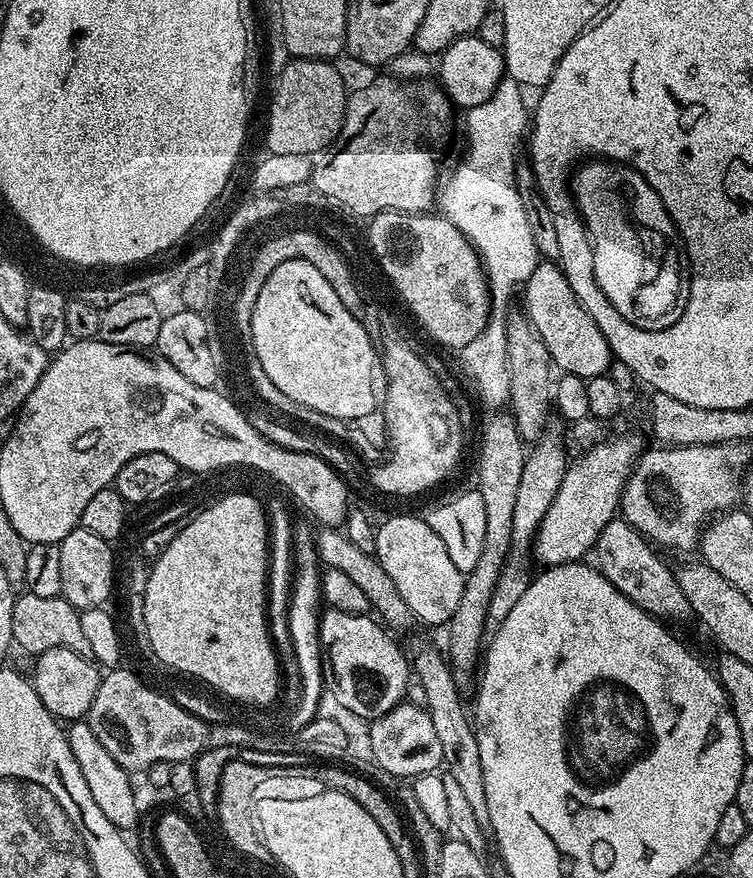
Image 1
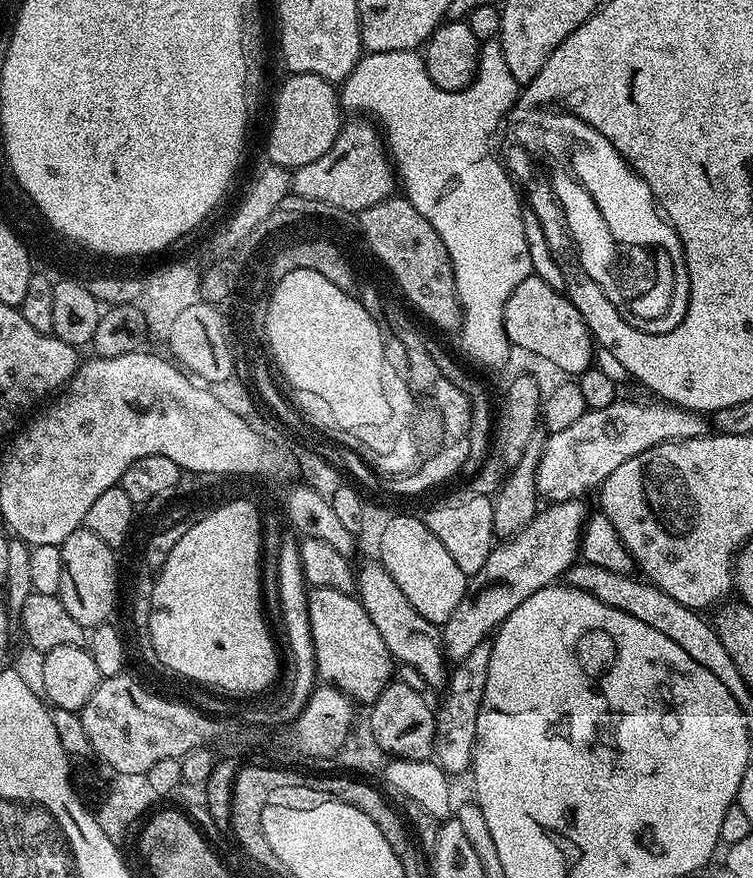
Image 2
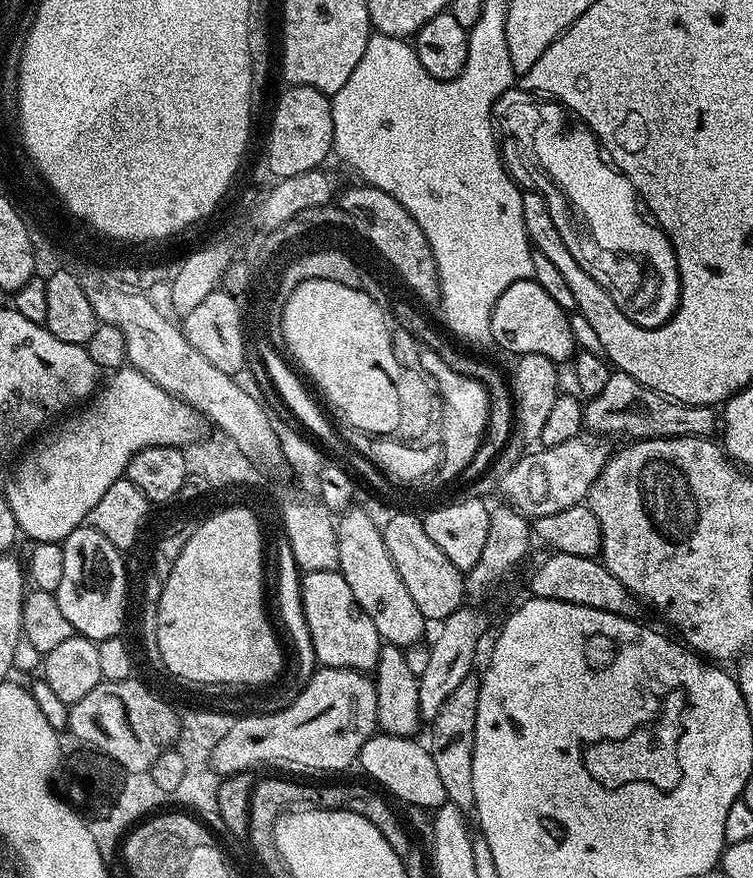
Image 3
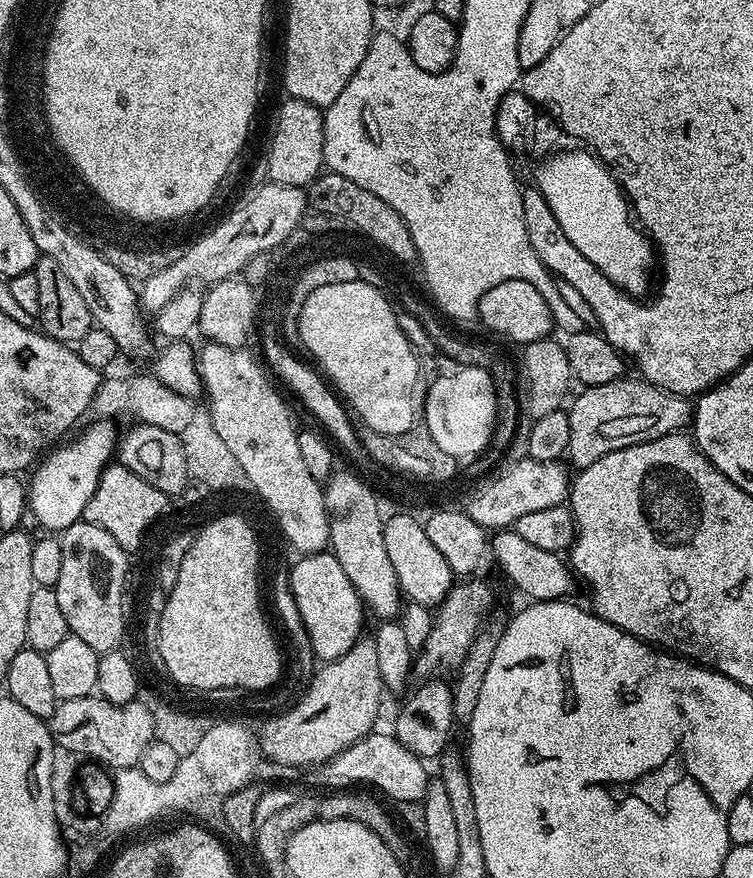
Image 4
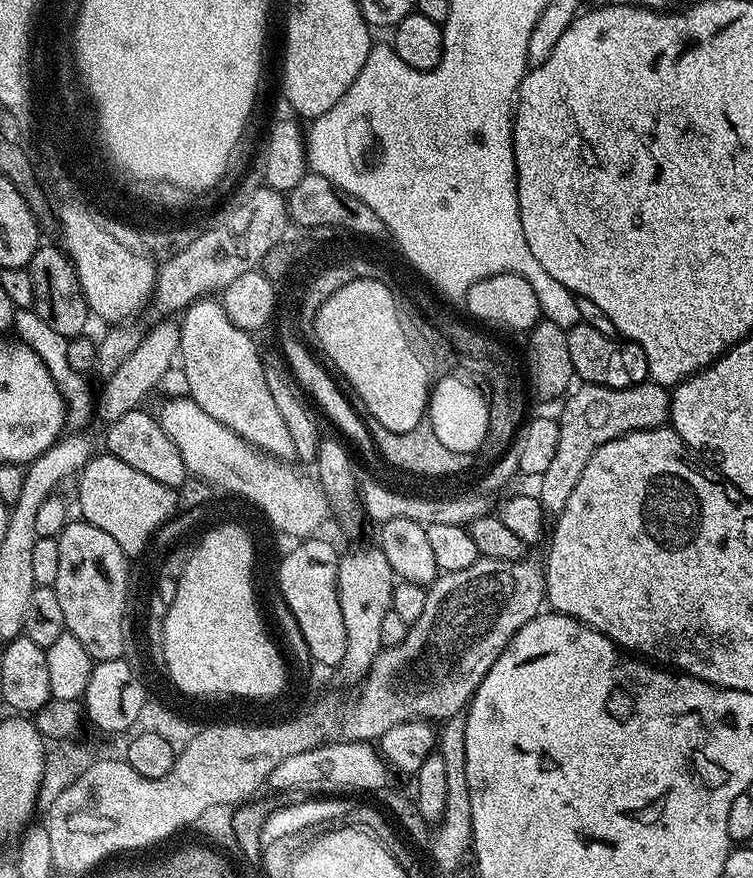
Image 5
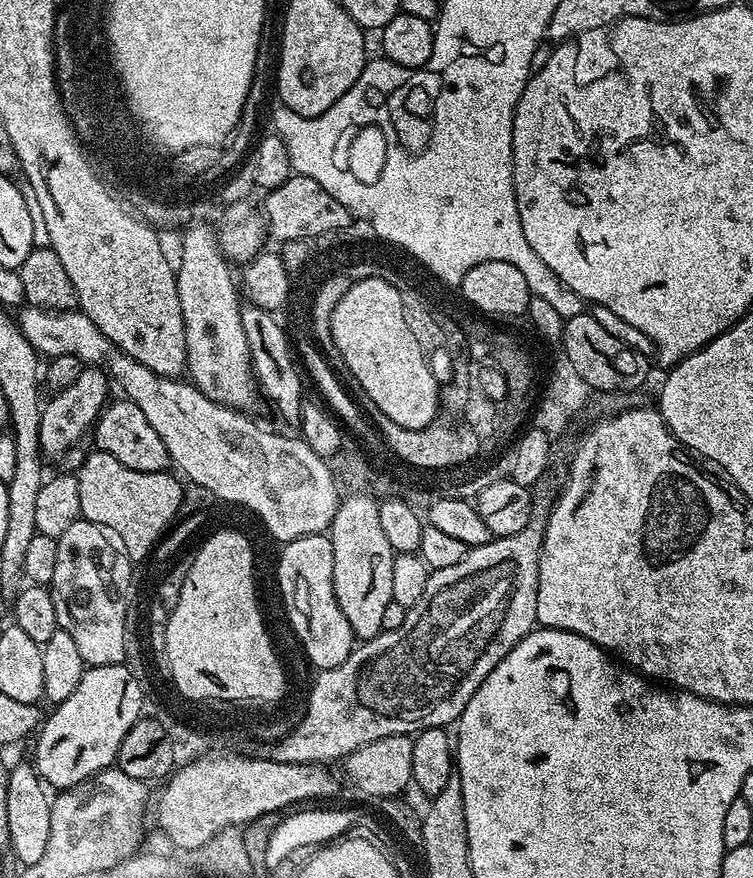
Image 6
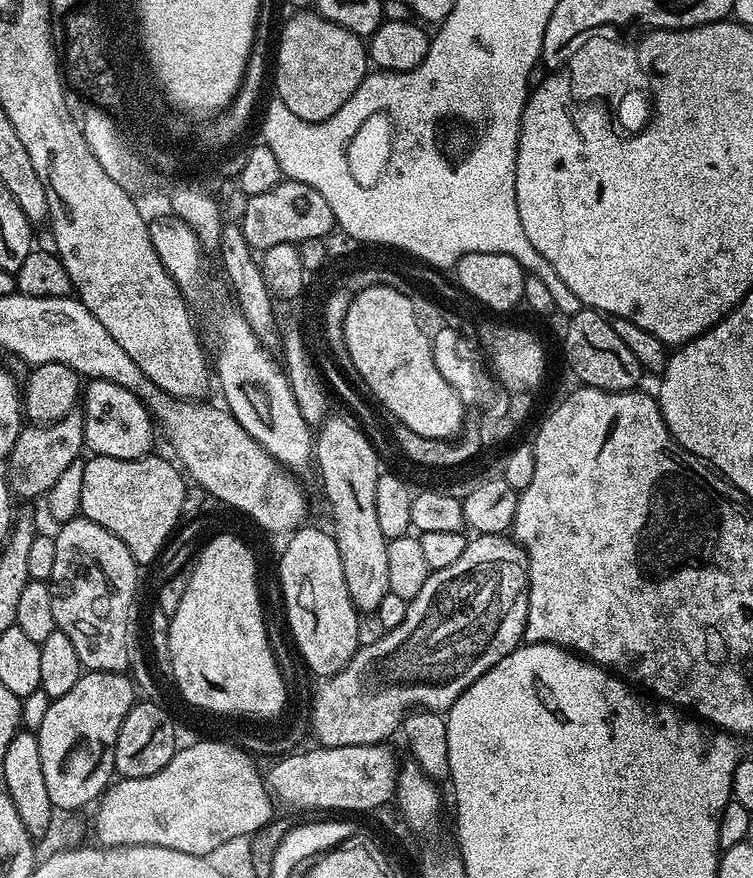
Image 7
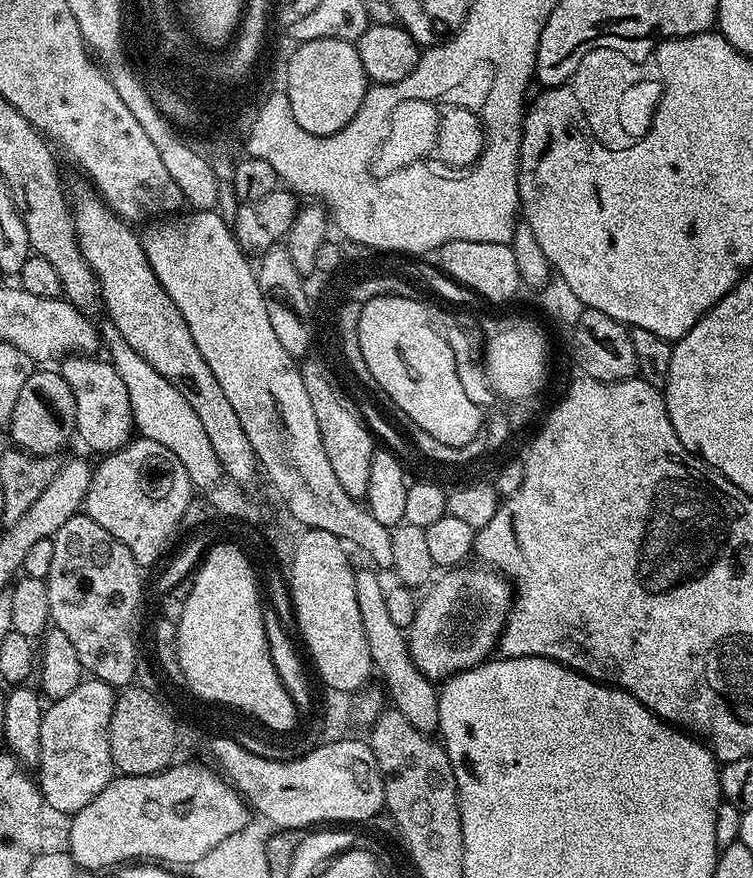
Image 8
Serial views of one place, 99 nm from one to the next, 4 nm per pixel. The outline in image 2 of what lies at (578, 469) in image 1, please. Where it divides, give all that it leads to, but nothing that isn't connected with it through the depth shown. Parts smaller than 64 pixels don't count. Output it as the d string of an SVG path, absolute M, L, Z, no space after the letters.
M583 499L549 503L549 508L545 512L544 509L537 511L521 532L493 547L490 558L486 558L486 566L471 577L468 593L442 626L444 654L449 661L466 658L466 654L489 639L505 618L530 598L530 594L538 594L538 590L557 583L577 563L580 534L586 519L584 503Z

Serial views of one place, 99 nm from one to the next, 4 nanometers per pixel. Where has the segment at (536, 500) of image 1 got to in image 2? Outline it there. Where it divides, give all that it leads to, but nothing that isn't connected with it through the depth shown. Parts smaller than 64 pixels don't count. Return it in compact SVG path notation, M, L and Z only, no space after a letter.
M492 640L482 641L466 658L455 661L450 675L447 677L444 697L440 700L440 708L435 709L436 729L434 730L434 746L432 756L440 769L449 777L457 778L472 767L472 750L476 747L476 731L478 730L478 714L482 706L482 698L486 694L486 678L490 674L490 654Z

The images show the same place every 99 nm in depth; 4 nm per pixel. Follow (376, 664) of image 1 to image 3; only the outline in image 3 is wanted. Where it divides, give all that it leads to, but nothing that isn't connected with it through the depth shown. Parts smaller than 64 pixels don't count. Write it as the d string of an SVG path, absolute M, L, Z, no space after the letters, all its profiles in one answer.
M314 570L303 573L302 610L306 614L306 626L314 646L317 665L326 668L353 668L356 672L371 673L378 662L379 632L369 614L362 610L354 598L349 583L338 570Z

